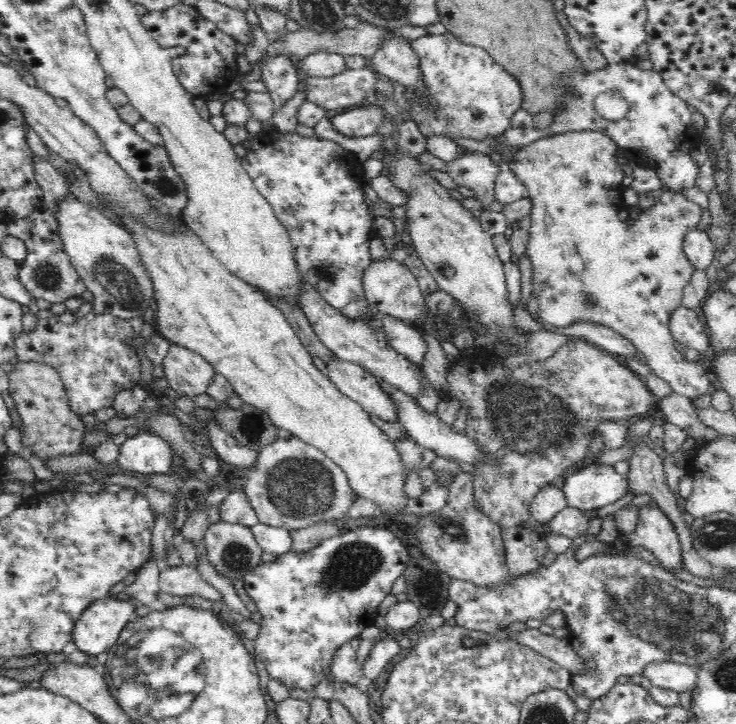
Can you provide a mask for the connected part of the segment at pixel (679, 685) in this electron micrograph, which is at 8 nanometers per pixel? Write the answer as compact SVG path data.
M656 662L648 665L642 676L648 677L652 686L676 693L694 692L698 686L699 668L674 662Z

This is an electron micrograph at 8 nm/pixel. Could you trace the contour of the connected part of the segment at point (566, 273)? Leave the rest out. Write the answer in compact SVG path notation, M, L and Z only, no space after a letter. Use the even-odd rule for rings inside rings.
M582 130L582 131L568 131L562 134L552 135L550 137L544 137L540 140L534 141L532 144L527 145L521 151L518 151L512 158L507 166L509 166L518 176L520 181L524 182L524 187L528 190L528 197L532 201L532 226L529 229L530 242L528 244L527 253L532 261L532 267L534 269L534 275L532 279L533 293L539 300L537 308L537 314L542 321L548 322L553 327L568 328L572 324L580 324L580 322L587 322L587 324L600 324L606 326L611 330L614 330L617 334L624 336L627 340L634 343L634 346L643 353L643 356L647 359L647 364L651 368L652 372L656 376L663 378L672 387L672 390L678 394L682 394L691 399L696 399L702 394L706 394L711 388L710 379L706 375L704 366L699 362L688 360L682 355L682 350L676 349L674 346L675 339L672 332L669 330L670 314L674 312L676 306L680 306L682 302L682 294L684 286L688 284L688 280L694 275L694 266L689 262L689 259L683 252L683 244L688 232L696 230L698 223L701 221L703 215L703 209L683 194L676 194L674 192L664 192L661 195L660 202L650 208L650 210L643 210L638 216L638 220L634 220L632 224L626 224L623 216L623 200L622 193L622 179L624 178L624 171L618 162L614 154L616 154L617 144L603 132L594 130Z

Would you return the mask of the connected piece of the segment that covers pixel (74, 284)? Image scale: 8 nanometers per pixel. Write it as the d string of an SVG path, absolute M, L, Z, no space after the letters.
M42 208L34 210L30 216L10 222L7 231L9 236L22 239L28 248L27 258L19 268L19 279L33 298L44 298L51 304L56 304L74 296L80 297L86 290L70 257L64 253L58 220L50 212Z

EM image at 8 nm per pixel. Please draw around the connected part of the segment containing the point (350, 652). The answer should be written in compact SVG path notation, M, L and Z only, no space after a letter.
M356 636L336 650L331 666L331 674L334 679L354 685L358 684L362 673L358 669L356 652L358 652L361 640L360 636Z

